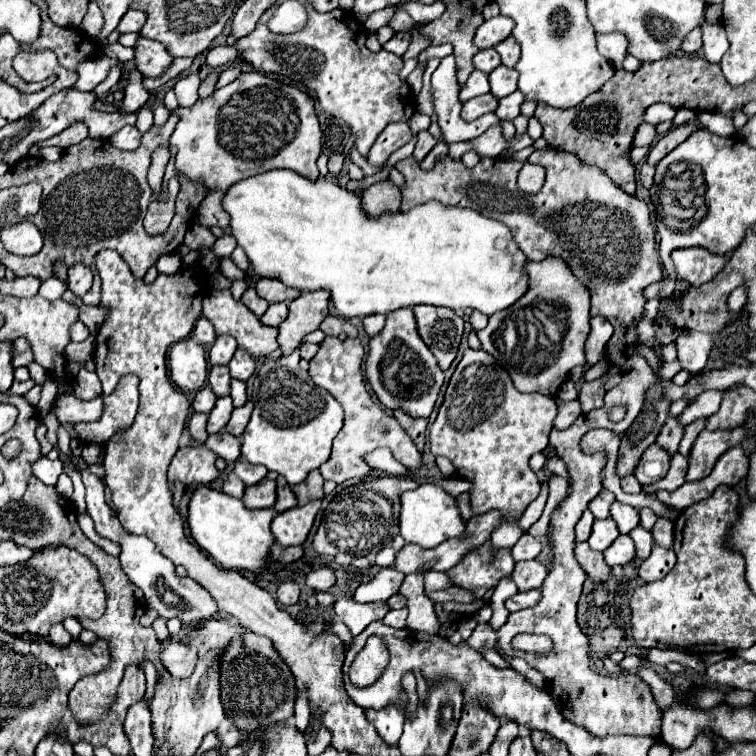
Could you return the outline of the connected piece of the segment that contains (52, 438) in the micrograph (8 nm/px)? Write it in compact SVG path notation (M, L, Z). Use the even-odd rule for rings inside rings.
M52 410L43 418L44 424L46 424L47 430L47 438L49 442L54 446L58 446L58 439L57 439L57 430L60 427L60 423L58 422L56 416Z

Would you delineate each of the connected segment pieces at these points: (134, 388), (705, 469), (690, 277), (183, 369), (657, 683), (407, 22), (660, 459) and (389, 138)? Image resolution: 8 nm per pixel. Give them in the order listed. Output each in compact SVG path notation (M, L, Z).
M128 374L118 382L112 394L108 396L102 394L104 400L102 416L96 422L74 424L74 432L80 444L106 446L116 434L122 434L132 426L138 408L138 382L140 380L136 374Z
M744 426L736 430L702 430L692 446L688 456L688 472L686 482L696 482L708 476L716 464L716 460L730 448L738 446L744 440Z
M684 248L674 250L672 260L678 272L678 278L686 280L692 286L700 286L710 282L718 272L724 270L728 262L726 256L710 254L706 248Z
M192 338L180 340L170 350L170 378L182 392L196 392L208 376L204 348Z
M640 668L638 670L638 678L640 680L644 680L648 686L650 686L650 690L652 690L652 694L654 694L654 698L658 700L658 706L664 710L666 706L670 706L672 702L674 702L678 695L676 692L672 692L672 688L668 688L668 684L666 684L666 680L662 680L652 668Z
M397 10L389 22L395 32L407 32L414 25L413 19L404 10Z
M652 444L640 458L640 464L634 470L634 476L638 478L640 484L652 484L660 478L666 476L670 464L668 452L662 452L658 444Z
M390 122L376 138L376 142L368 154L368 162L372 166L382 166L388 160L388 156L394 150L398 150L400 146L404 146L410 138L412 138L412 132L406 122Z

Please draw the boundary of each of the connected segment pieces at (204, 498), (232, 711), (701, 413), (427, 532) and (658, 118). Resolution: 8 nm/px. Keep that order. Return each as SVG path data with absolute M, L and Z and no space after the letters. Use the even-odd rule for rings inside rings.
M230 472L224 478L222 492L210 486L196 486L188 504L188 528L194 542L214 558L226 570L258 570L268 564L268 552L274 544L274 536L270 532L270 522L274 518L274 510L248 510L242 500L244 484L242 480Z
M244 632L230 640L220 656L220 700L226 716L240 732L260 732L276 722L288 722L294 714L296 688L292 672L264 636Z
M704 390L696 398L690 400L690 404L684 408L684 412L678 416L678 422L682 426L698 420L698 418L708 418L714 412L718 412L722 400L722 390Z
M422 484L412 492L404 492L400 496L400 504L400 536L406 542L418 544L422 548L434 548L452 536L464 534L466 524L458 514L456 500L434 484Z
M658 102L658 104L652 104L652 106L648 108L648 112L644 114L644 122L656 126L656 124L660 124L660 122L664 122L664 120L672 120L674 116L676 116L676 108Z

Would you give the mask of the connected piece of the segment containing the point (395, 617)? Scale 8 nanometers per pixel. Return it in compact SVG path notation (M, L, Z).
M404 607L399 610L391 610L383 618L383 622L393 628L402 629L406 627L406 617L408 608Z

